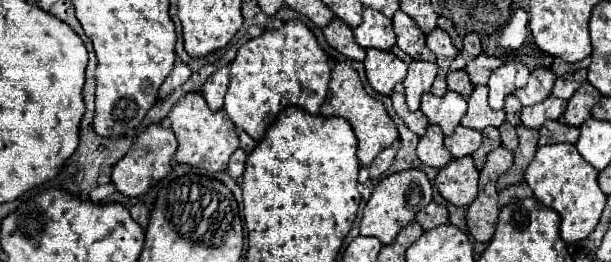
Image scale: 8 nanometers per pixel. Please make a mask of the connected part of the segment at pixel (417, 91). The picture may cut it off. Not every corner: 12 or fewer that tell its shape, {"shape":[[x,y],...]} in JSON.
{"shape":[[411,61],[405,85],[407,107],[419,109],[431,89],[437,65]]}

